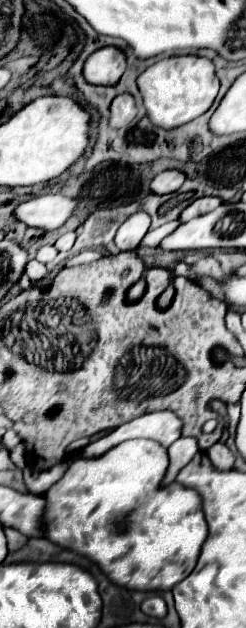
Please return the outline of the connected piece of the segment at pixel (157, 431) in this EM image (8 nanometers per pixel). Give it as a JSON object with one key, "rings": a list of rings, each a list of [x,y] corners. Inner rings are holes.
{"rings":[[[173,411],[147,413],[147,415],[141,415],[133,421],[117,427],[115,431],[101,437],[99,441],[89,443],[89,447],[83,449],[81,455],[85,459],[97,459],[103,453],[107,453],[109,449],[117,447],[119,443],[129,441],[129,439],[139,439],[139,437],[153,439],[167,449],[169,445],[173,445],[181,437],[181,425],[183,423],[179,421],[179,417],[175,417]]]}

